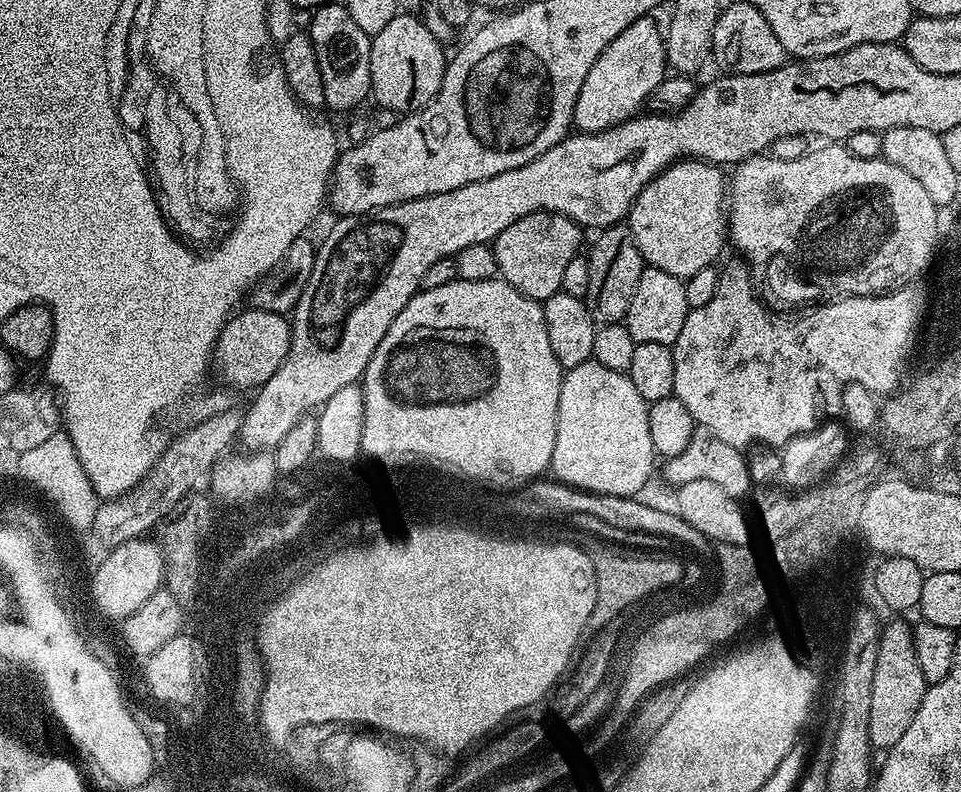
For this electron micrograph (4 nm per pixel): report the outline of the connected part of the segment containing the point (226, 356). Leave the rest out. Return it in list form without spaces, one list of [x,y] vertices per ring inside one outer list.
[[[249,307],[239,312],[240,311],[237,311],[234,315],[230,316],[228,320],[221,325],[219,337],[216,339],[216,344],[213,348],[213,359],[216,361],[217,366],[219,364],[220,376],[224,381],[236,388],[249,388],[249,390],[255,390],[264,385],[273,376],[275,370],[278,370],[278,367],[285,361],[286,354],[289,353],[290,338],[292,337],[291,323],[283,313],[266,311],[261,308]]]

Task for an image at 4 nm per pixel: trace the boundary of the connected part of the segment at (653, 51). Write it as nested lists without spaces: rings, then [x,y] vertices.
[[[651,15],[638,18],[598,54],[582,90],[572,115],[573,125],[582,132],[601,132],[613,128],[623,120],[631,120],[641,111],[643,104],[651,101],[654,90],[669,71],[668,56],[664,52],[665,33],[652,21]]]

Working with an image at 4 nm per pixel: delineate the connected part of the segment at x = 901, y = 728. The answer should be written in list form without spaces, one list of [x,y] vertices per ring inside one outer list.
[[[896,618],[893,624],[883,625],[878,646],[878,662],[874,662],[868,733],[872,747],[876,750],[893,748],[898,738],[906,734],[910,722],[914,722],[914,714],[918,714],[918,706],[922,706],[922,698],[926,691],[922,666],[918,666],[918,658],[914,654],[913,629],[907,628],[900,620],[903,619]]]

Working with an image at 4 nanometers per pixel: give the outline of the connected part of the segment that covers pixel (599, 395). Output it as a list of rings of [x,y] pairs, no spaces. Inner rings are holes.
[[[587,360],[582,362],[582,366],[567,369],[560,381],[551,475],[573,488],[585,489],[601,496],[635,497],[640,494],[652,472],[652,460],[654,461],[648,406],[649,401],[638,394],[634,382],[627,374],[610,370],[610,366],[602,366],[597,360]]]

